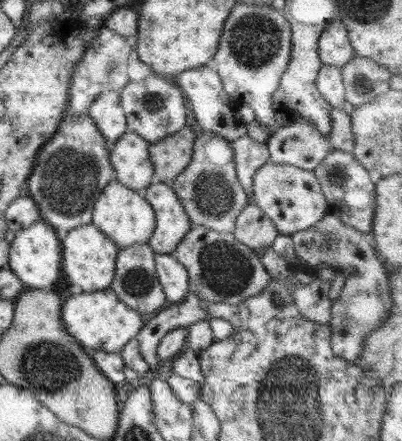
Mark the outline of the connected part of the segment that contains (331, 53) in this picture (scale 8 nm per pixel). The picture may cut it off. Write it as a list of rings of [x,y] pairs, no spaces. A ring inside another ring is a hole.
[[[338,17],[323,28],[317,50],[323,64],[340,68],[356,56],[348,37],[348,30]]]

